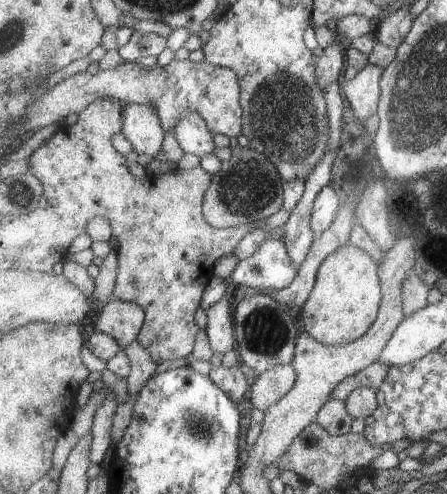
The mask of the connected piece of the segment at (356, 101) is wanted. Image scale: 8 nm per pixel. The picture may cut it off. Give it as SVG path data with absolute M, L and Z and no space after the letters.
M369 60L368 66L363 71L358 71L357 76L346 82L343 88L346 101L361 122L379 113L383 76L384 68L373 65Z

